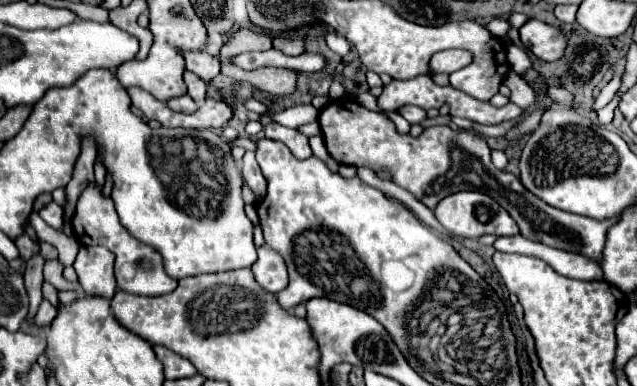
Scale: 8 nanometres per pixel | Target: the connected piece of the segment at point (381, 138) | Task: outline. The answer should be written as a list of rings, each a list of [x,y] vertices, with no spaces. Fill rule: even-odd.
[[[349,98],[331,100],[319,114],[319,126],[321,126],[321,132],[323,132],[323,140],[325,140],[327,152],[337,164],[351,164],[351,166],[357,166],[357,168],[371,168],[375,172],[389,172],[391,180],[397,186],[409,190],[429,210],[433,210],[445,196],[451,196],[453,192],[475,190],[475,192],[487,194],[493,200],[497,200],[511,214],[511,218],[517,222],[517,226],[521,230],[521,236],[525,236],[527,240],[535,240],[535,242],[547,244],[551,248],[577,252],[577,254],[583,254],[583,256],[587,256],[591,260],[599,260],[601,258],[601,250],[605,246],[605,232],[617,220],[617,216],[615,216],[611,220],[597,222],[593,218],[569,214],[569,212],[563,212],[563,210],[557,210],[557,208],[545,204],[541,198],[533,196],[533,192],[525,190],[525,186],[521,184],[519,176],[515,176],[511,172],[497,170],[493,166],[491,150],[489,150],[487,142],[483,140],[483,136],[475,134],[473,130],[451,130],[449,126],[429,126],[429,128],[423,130],[421,136],[413,138],[411,134],[399,134],[395,124],[387,116],[371,112],[371,110],[363,108],[359,102],[349,100]]]

